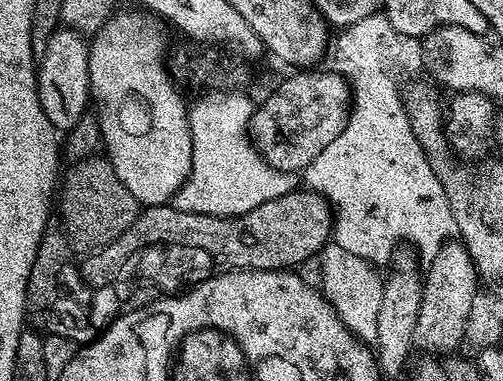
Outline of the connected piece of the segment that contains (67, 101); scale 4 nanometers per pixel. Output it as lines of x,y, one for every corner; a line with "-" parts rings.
60,28
51,35
45,52
37,62
39,103
56,131
70,132
88,111
91,81
89,80
89,46
84,35
70,28

